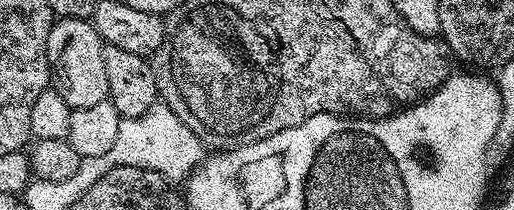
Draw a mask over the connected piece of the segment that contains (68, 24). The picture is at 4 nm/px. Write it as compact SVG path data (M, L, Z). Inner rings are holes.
M65 16L57 19L48 39L48 74L50 88L71 108L94 106L108 99L104 39L92 25L91 19L79 20Z

